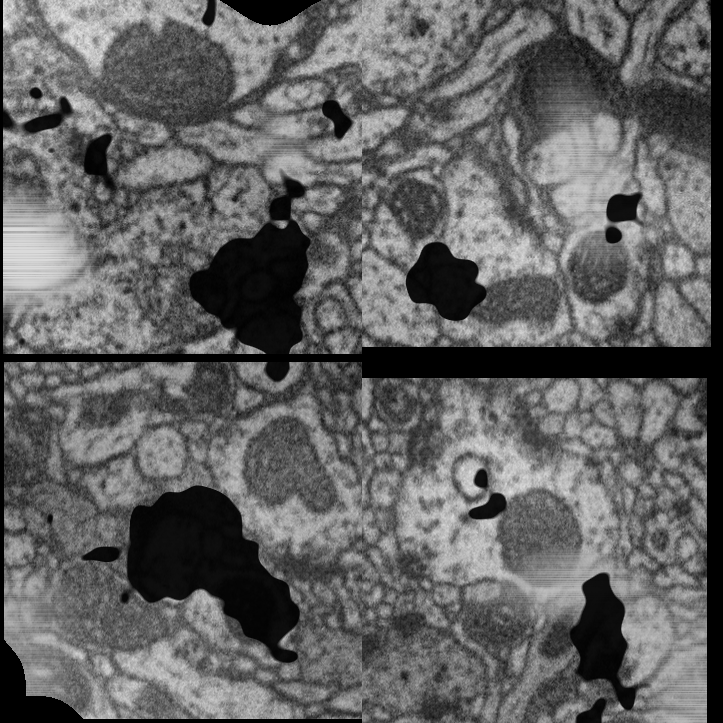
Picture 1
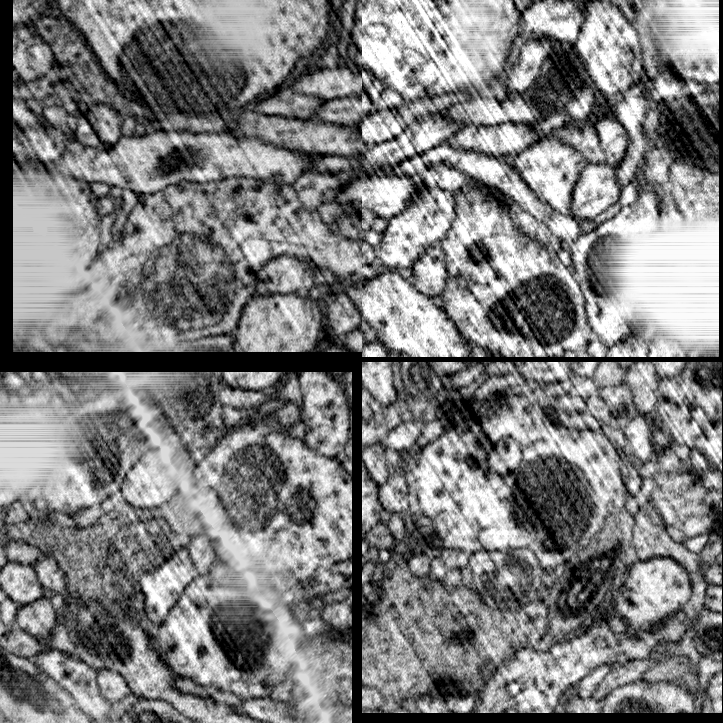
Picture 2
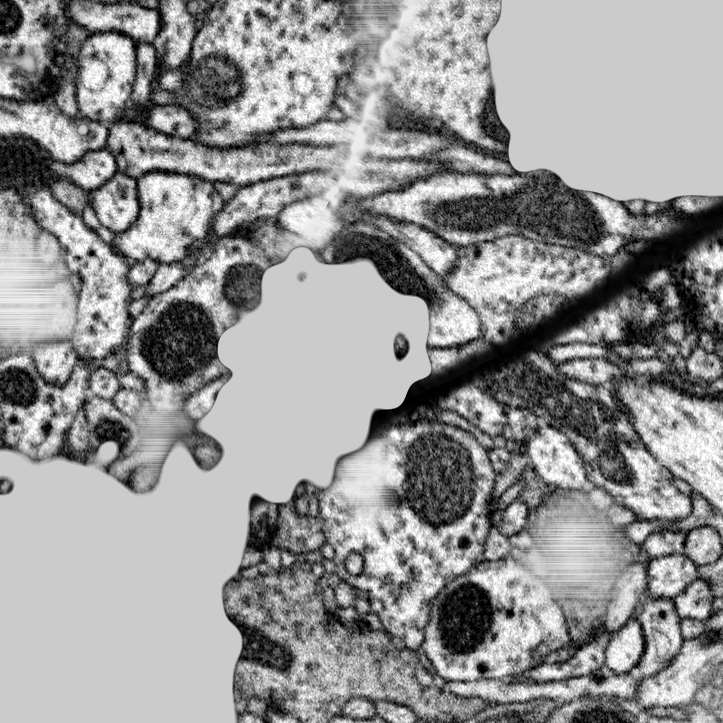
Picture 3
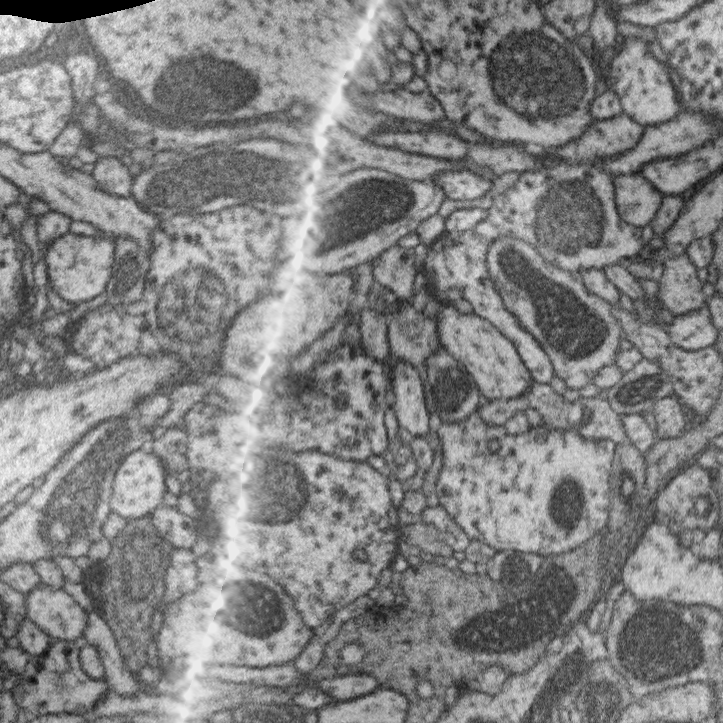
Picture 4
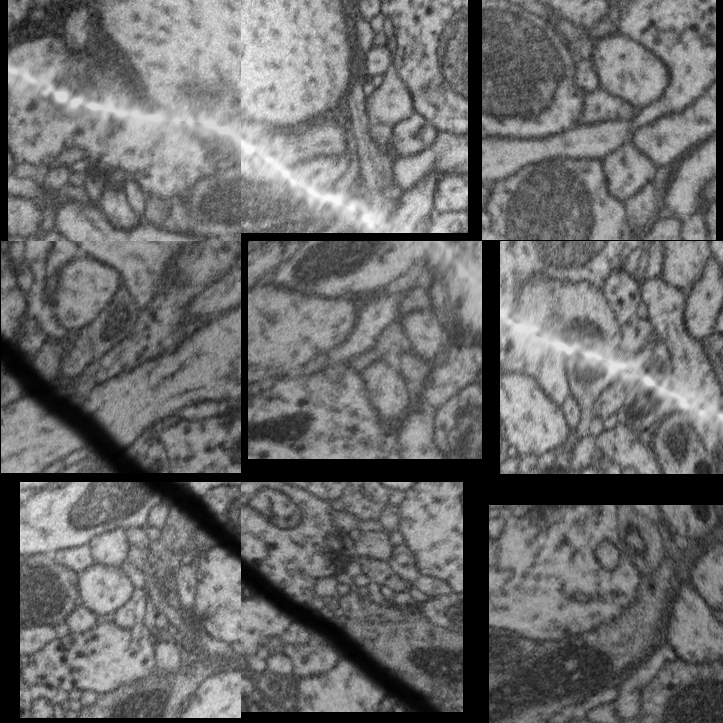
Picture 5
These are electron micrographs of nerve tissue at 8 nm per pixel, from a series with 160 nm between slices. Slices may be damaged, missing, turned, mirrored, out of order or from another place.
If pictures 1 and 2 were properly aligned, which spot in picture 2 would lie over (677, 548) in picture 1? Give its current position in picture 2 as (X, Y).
(688, 514)

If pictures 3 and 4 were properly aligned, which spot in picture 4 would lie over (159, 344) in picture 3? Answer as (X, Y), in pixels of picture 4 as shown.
(584, 321)

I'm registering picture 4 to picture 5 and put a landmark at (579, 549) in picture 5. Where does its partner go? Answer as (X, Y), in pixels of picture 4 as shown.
(571, 471)

